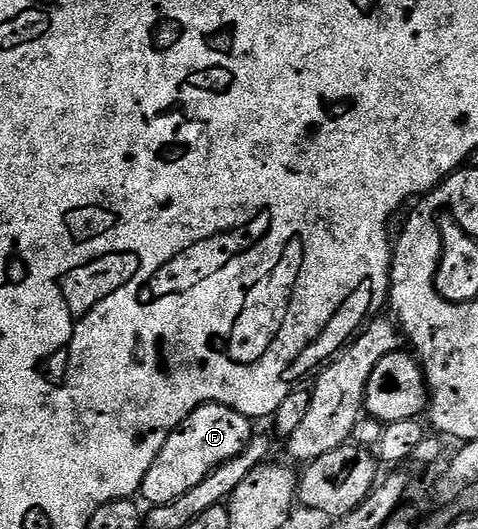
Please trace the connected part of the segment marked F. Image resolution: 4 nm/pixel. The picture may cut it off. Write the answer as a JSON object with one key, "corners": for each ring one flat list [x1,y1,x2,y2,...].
{"corners":[[206,403,202,407,197,407,183,421,181,427,168,437,164,449,160,451,156,461,152,463,152,469,148,471,148,477,142,482,141,498,146,498,147,504,156,507,162,507,166,503,175,503,177,499,184,497,184,493,196,489,218,467,244,453,252,438,250,427,252,427,251,420,247,419,245,415,236,413,231,407,225,407,219,403]]}

